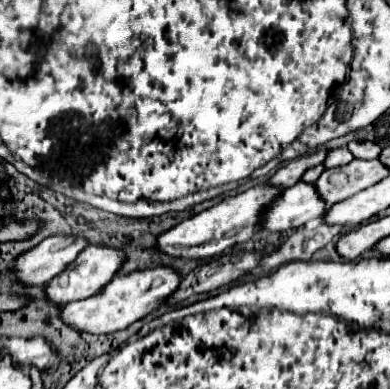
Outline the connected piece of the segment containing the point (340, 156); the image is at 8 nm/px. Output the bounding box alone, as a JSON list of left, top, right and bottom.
[323,147,355,169]

